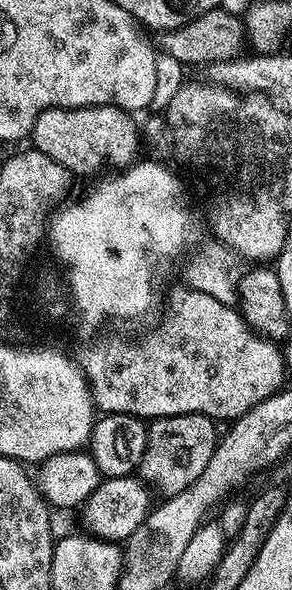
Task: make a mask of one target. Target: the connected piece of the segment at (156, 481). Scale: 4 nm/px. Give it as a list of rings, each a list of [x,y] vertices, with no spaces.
[[[179,414],[167,418],[158,416],[148,424],[148,447],[138,467],[138,476],[155,491],[161,491],[162,496],[168,497],[182,492],[203,473],[207,463],[211,461],[219,438],[219,430],[217,431],[216,427],[216,422],[203,414]]]

